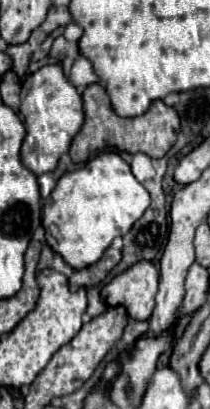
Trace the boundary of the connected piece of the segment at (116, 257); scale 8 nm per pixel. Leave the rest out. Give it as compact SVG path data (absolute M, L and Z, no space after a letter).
M109 247L105 251L105 255L91 267L85 267L81 271L75 271L73 277L69 279L69 285L71 285L71 291L77 291L79 287L85 287L85 289L91 289L95 285L99 285L107 273L121 261L121 251Z

